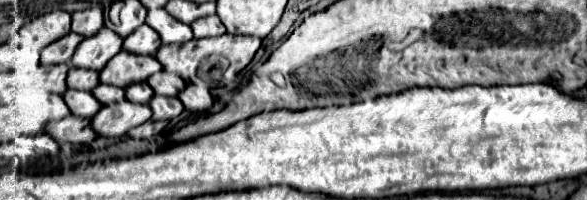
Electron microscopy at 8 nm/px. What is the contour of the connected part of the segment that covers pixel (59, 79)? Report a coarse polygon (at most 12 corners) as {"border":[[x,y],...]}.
{"border":[[53,65],[47,75],[47,89],[63,95],[69,65]]}

